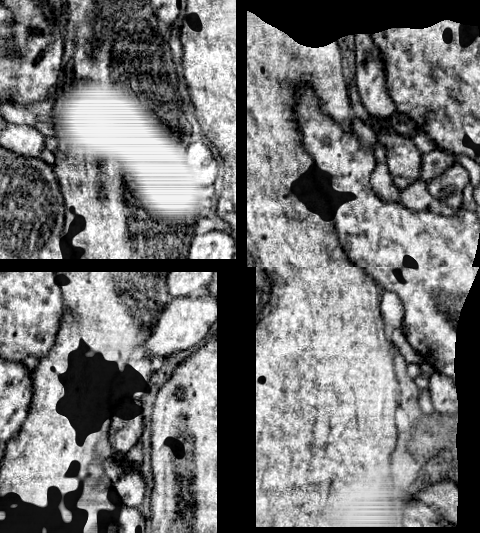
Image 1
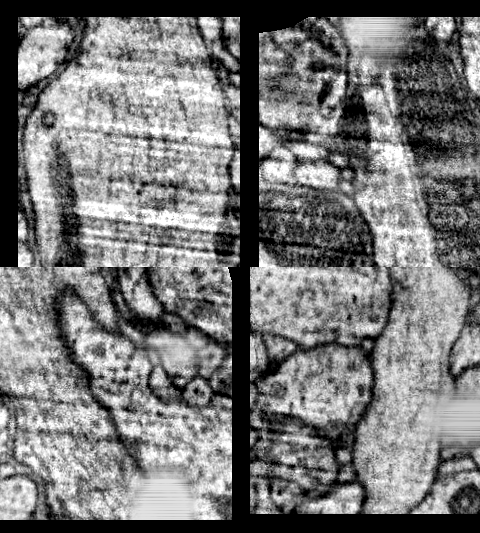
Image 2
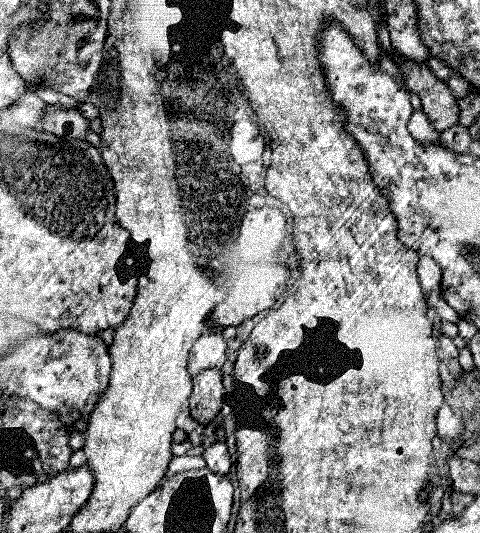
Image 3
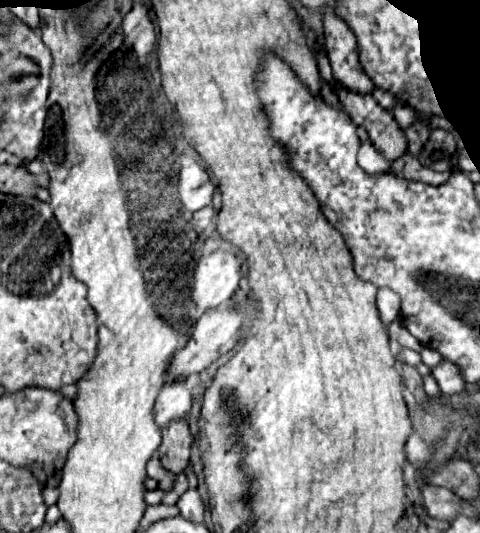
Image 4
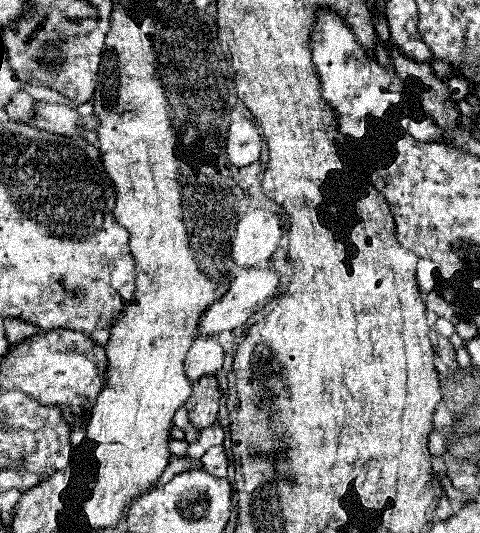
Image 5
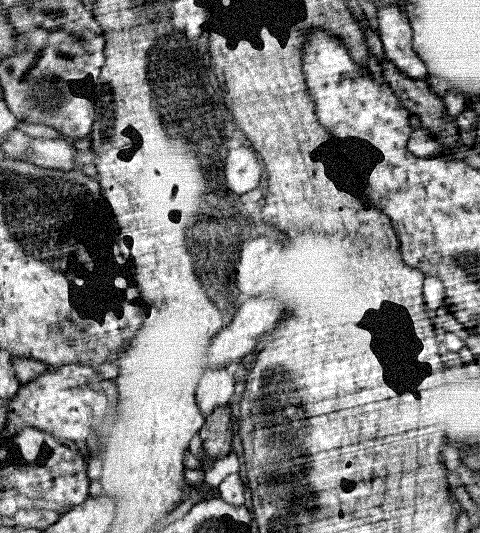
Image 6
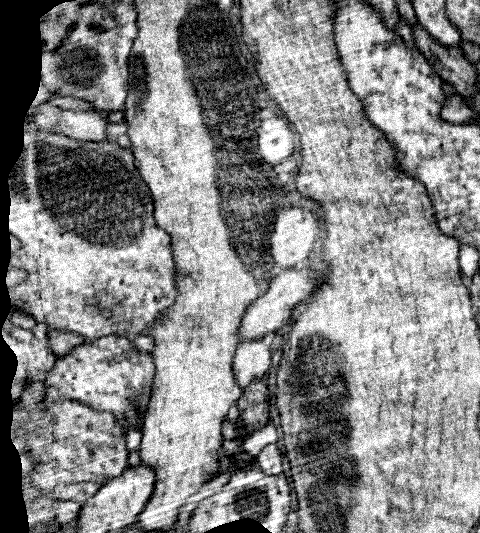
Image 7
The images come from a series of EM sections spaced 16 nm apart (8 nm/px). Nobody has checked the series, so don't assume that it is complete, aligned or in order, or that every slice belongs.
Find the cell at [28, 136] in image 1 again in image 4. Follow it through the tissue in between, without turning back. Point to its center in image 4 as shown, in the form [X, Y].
[15, 181]

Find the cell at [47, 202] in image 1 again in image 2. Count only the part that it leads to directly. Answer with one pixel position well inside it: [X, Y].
[317, 275]

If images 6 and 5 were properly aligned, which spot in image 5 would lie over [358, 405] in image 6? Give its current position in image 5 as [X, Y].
[345, 385]

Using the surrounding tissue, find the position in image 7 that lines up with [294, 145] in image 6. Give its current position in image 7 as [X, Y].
[328, 113]

